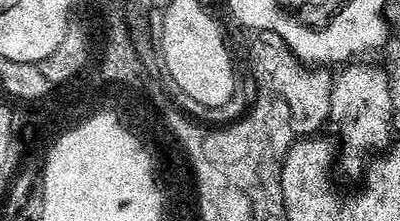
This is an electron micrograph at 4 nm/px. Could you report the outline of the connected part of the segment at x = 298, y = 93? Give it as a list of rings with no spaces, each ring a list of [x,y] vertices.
[[[262,35],[254,43],[253,52],[248,56],[248,67],[258,67],[258,75],[266,75],[281,96],[288,101],[291,110],[291,125],[293,134],[298,137],[314,137],[322,125],[326,125],[332,109],[332,85],[334,80],[331,72],[326,69],[315,69],[310,65],[303,65],[292,53],[286,42],[279,35]]]

